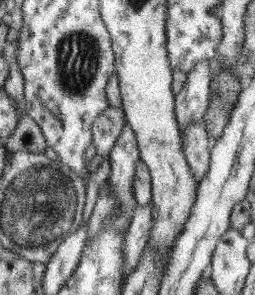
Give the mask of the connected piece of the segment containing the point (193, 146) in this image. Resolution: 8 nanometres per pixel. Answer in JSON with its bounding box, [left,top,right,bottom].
[182,122,214,183]

